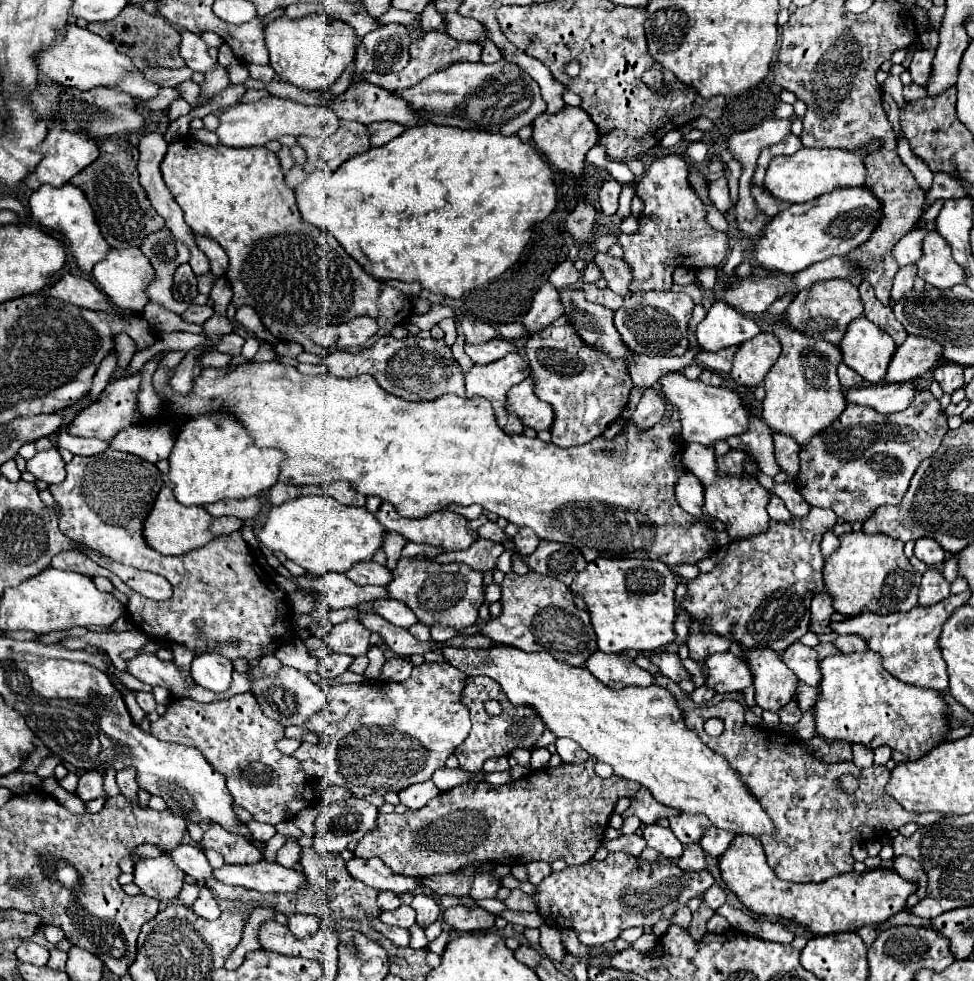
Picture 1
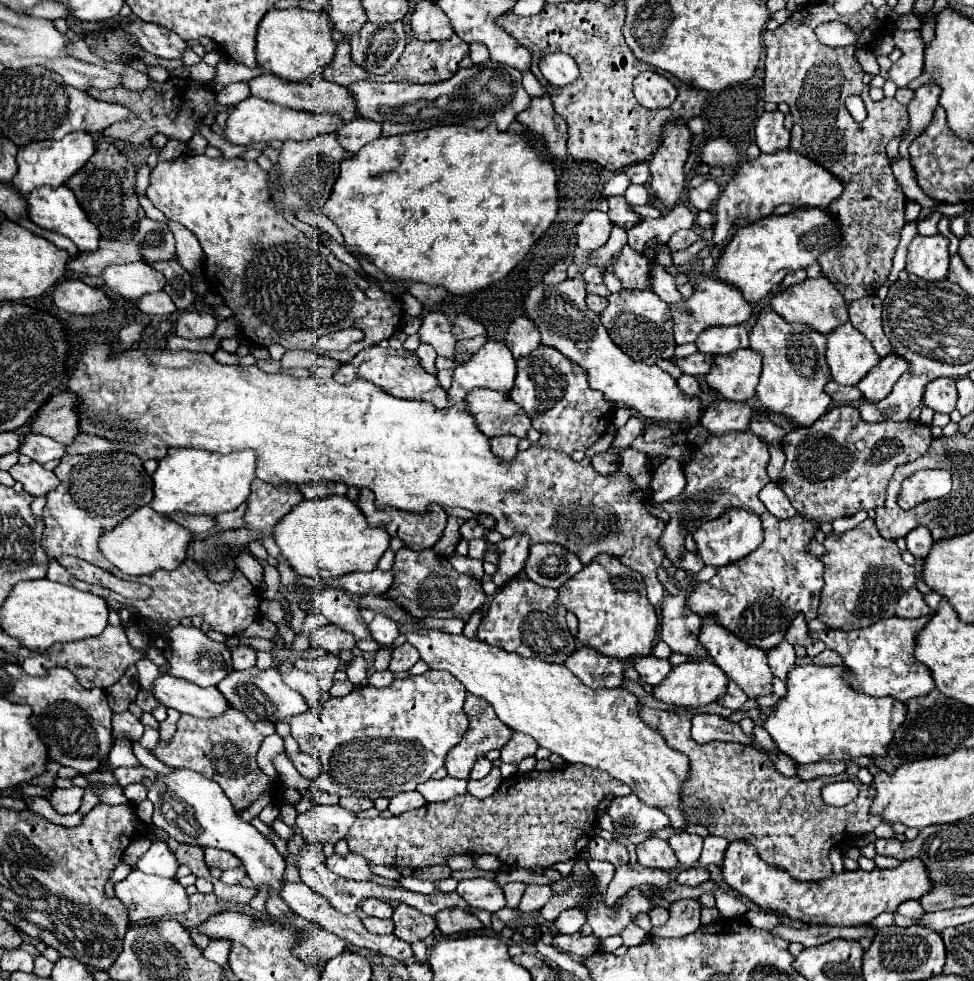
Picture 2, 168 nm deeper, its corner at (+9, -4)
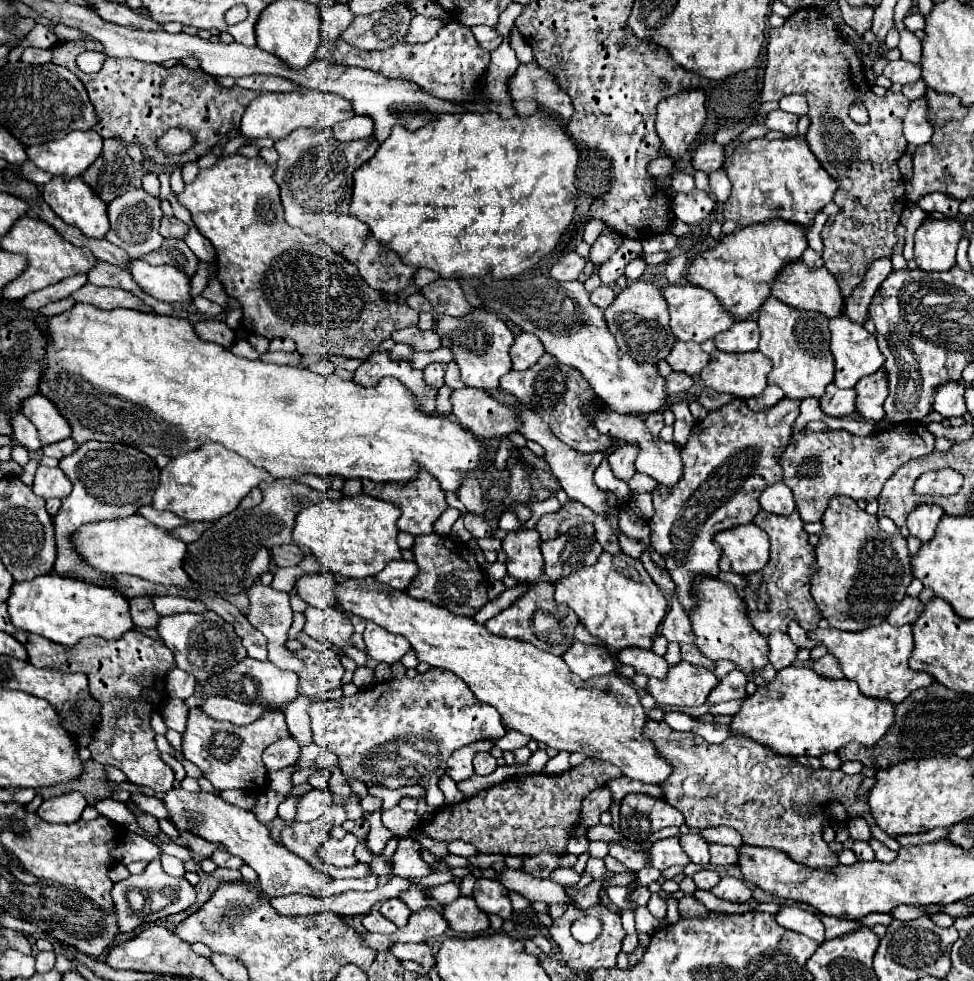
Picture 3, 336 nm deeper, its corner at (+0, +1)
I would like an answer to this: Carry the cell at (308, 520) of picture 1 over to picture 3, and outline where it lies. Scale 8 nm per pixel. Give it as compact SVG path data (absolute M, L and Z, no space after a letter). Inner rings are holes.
M362 492L358 496L342 496L340 500L324 500L304 508L296 516L292 538L306 546L326 572L342 578L366 578L378 574L388 562L402 558L396 544L398 518L398 506Z

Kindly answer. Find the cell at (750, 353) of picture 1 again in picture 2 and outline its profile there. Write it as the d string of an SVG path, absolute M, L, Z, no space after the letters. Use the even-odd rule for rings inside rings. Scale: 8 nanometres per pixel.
M737 349L729 355L713 359L711 371L705 381L711 389L729 401L749 401L761 375L761 355L751 349Z

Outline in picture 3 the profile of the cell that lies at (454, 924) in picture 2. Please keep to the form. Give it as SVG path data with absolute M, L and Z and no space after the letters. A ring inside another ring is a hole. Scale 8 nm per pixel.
M458 896L452 904L444 906L444 918L448 920L450 928L456 932L482 932L490 926L488 916L476 906L470 896Z

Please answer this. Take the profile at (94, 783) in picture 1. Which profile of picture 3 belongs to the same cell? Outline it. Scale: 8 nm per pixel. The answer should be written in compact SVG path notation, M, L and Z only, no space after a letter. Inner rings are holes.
M68 792L62 796L54 796L50 800L44 800L42 806L36 810L36 814L42 820L50 820L50 822L76 822L80 820L80 814L86 808L86 798L80 796L80 792Z

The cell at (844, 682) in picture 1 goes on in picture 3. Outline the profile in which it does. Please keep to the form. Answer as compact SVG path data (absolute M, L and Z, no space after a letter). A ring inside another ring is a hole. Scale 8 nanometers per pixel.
M788 666L778 672L776 680L772 680L768 686L760 686L756 694L742 704L742 710L732 718L730 730L766 744L782 756L822 756L826 752L838 752L848 742L874 746L894 724L894 708L896 706L888 700L864 696L858 684L852 680L830 680L808 666Z

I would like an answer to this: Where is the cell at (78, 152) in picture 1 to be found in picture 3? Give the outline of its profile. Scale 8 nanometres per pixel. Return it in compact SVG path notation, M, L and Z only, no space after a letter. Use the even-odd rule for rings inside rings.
M74 130L62 140L26 148L28 160L52 176L70 180L80 176L102 152L102 136L96 130Z

